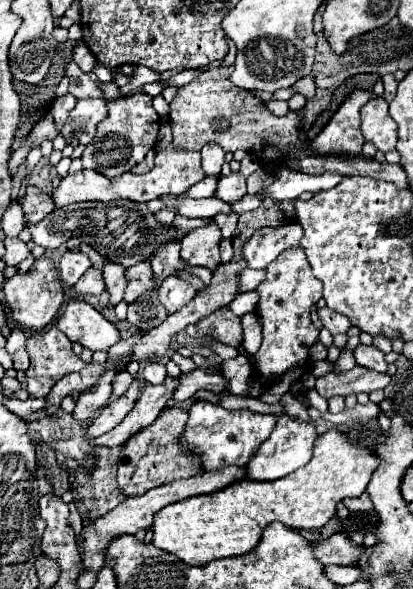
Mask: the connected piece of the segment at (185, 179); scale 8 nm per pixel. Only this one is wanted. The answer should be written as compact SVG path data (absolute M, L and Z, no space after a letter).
M168 145L164 149L156 149L156 165L146 175L134 175L134 173L122 173L114 179L108 179L106 175L98 171L82 169L76 175L66 175L60 185L54 189L52 199L56 207L64 207L70 203L82 203L82 201L98 201L108 203L114 199L130 199L130 201L152 201L160 195L182 195L186 193L194 183L202 181L206 175L200 167L200 153L198 151L184 151L174 145Z

